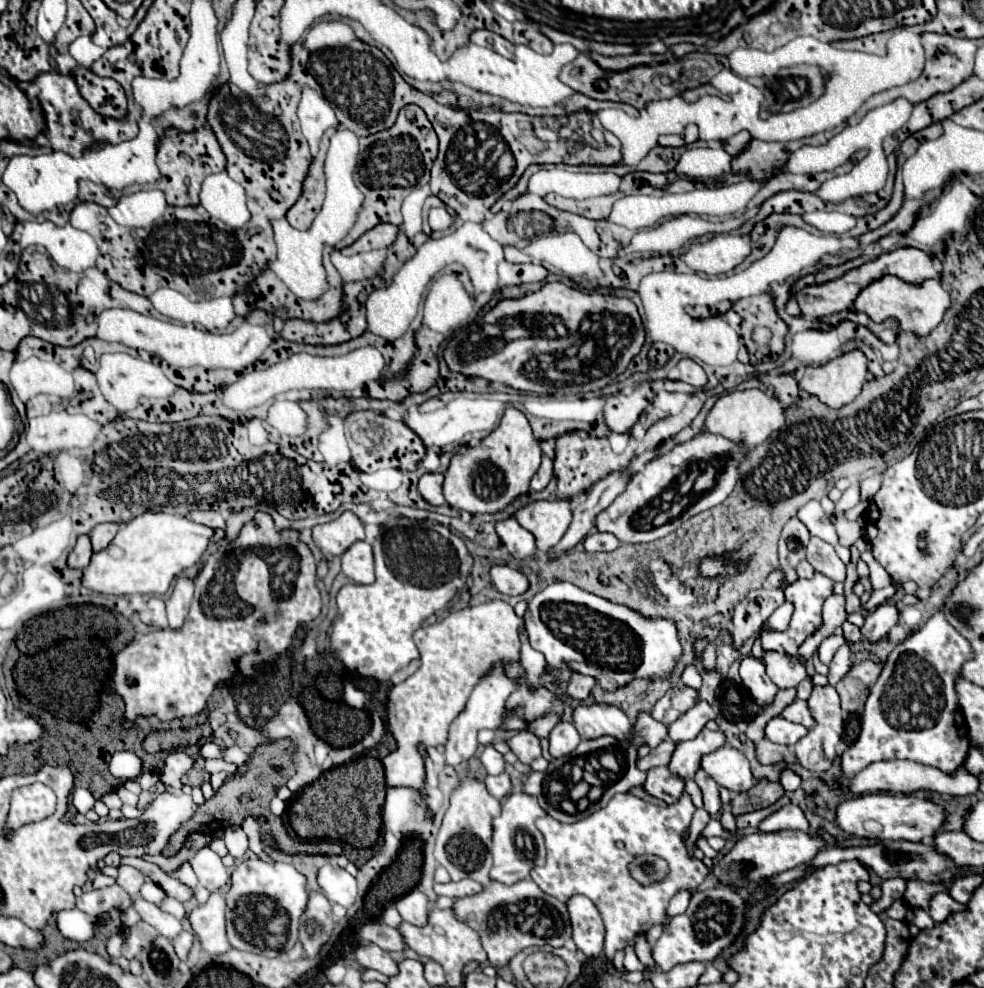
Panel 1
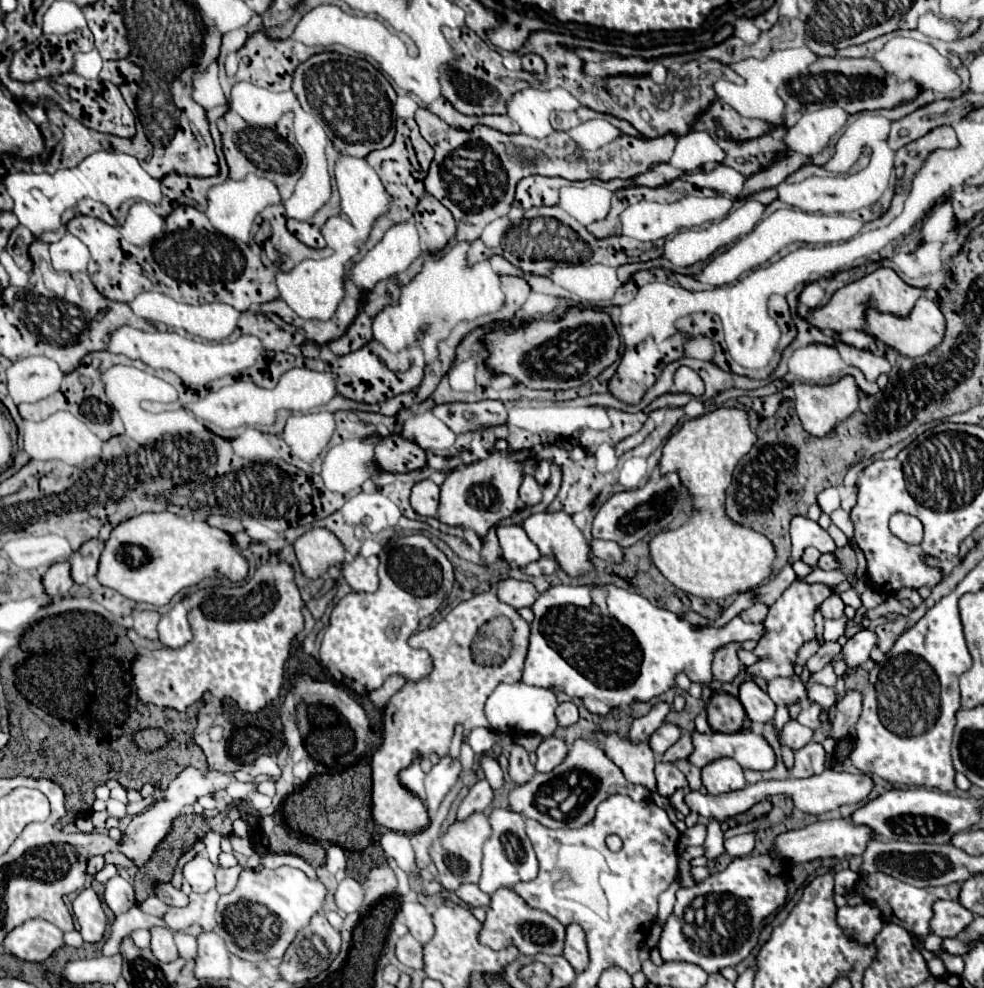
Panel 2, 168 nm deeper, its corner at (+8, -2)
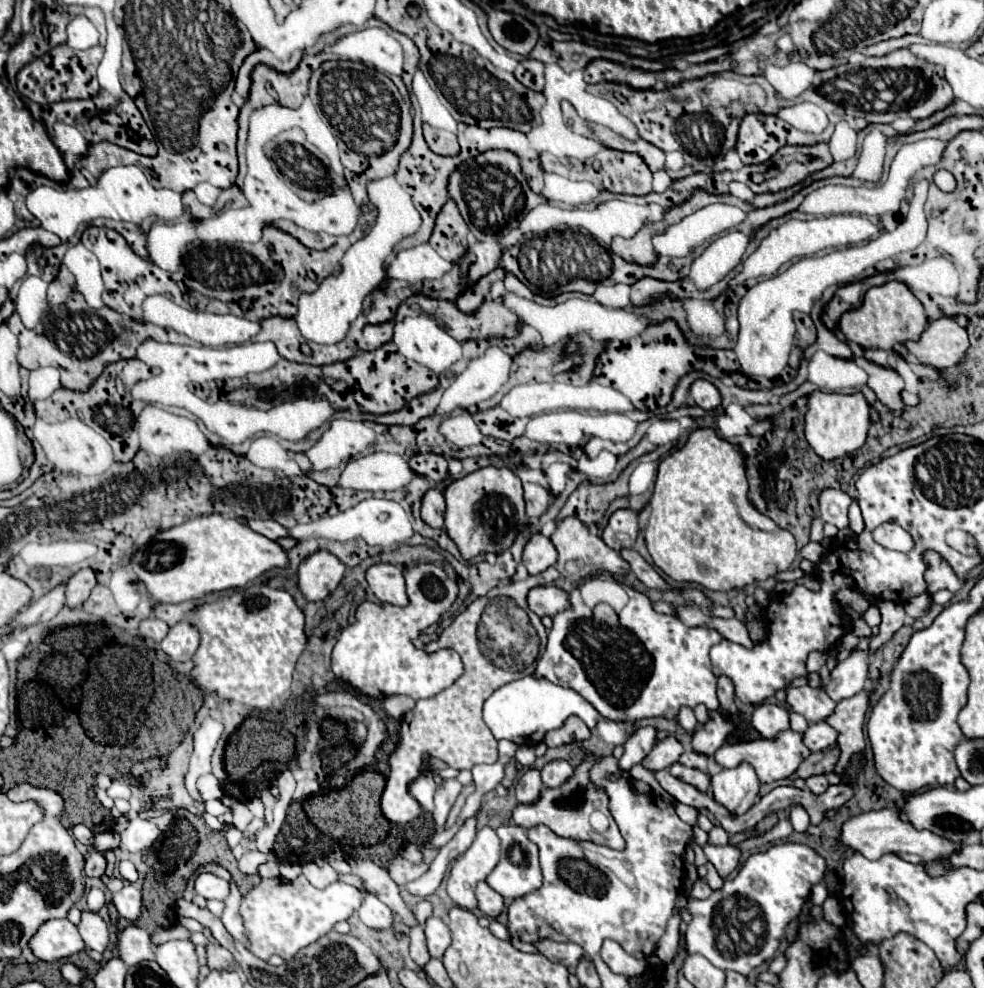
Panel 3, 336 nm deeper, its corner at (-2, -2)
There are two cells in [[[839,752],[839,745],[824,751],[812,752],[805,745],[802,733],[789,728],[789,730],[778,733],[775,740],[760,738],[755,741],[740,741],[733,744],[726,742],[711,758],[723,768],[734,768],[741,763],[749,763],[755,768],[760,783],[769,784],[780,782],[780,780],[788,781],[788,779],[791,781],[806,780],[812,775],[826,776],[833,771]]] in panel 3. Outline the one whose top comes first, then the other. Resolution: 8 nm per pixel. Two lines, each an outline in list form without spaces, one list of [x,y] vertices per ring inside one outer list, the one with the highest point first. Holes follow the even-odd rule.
[[[789,728],[789,730],[778,733],[775,740],[760,738],[755,741],[740,741],[733,744],[726,742],[711,758],[723,768],[734,768],[741,765],[741,763],[749,763],[749,765],[755,768],[760,783],[769,784],[780,782],[780,780],[788,781],[790,775],[793,775],[797,771],[802,761],[808,755],[811,755],[811,752],[804,743],[802,733],[792,731]]]
[[[836,745],[830,749],[819,752],[811,752],[797,768],[793,775],[790,775],[791,781],[796,779],[809,779],[812,775],[828,775],[835,767],[839,756],[840,746]]]

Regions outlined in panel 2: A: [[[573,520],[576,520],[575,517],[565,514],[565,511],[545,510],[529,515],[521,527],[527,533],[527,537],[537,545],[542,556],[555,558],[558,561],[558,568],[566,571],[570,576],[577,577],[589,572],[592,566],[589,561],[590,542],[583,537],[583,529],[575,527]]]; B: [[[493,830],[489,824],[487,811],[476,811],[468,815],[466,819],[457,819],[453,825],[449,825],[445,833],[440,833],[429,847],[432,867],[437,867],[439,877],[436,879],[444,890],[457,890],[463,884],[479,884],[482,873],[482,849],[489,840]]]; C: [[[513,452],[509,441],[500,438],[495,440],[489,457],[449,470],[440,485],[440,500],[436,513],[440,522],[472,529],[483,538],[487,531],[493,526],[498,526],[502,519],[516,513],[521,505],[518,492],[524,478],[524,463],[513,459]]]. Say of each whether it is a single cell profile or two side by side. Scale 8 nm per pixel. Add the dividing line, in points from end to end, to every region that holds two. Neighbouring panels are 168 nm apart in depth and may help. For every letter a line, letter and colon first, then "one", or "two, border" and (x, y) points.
A: one
B: one
C: one

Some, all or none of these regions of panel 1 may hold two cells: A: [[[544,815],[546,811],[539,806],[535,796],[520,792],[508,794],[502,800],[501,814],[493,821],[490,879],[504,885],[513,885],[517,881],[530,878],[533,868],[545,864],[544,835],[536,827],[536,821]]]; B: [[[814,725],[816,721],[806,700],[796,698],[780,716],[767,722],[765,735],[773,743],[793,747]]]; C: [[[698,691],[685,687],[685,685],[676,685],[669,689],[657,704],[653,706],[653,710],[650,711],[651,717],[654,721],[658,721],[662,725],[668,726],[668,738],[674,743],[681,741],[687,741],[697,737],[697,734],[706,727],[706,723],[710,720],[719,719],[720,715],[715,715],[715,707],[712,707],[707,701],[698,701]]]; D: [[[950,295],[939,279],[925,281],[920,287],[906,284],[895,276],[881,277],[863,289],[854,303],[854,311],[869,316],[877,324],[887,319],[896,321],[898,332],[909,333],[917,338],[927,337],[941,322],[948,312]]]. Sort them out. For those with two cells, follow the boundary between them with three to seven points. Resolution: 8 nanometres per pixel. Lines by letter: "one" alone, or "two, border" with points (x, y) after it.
A: one
B: two, border (780, 716), (793, 722), (799, 722), (809, 729)
C: two, border (698, 702), (682, 713), (667, 725)
D: one

